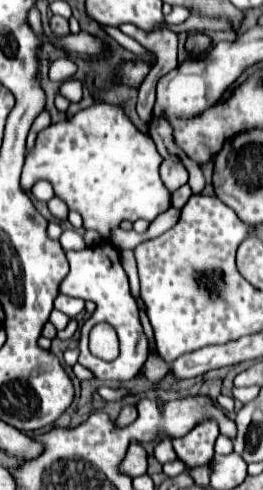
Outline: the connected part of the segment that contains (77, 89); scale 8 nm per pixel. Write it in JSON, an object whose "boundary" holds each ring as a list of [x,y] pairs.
{"boundary":[[[69,79],[69,81],[65,81],[65,83],[61,85],[59,93],[61,93],[67,101],[71,101],[71,103],[79,103],[79,101],[81,101],[81,93],[83,93],[83,85],[81,85],[81,81]]]}

